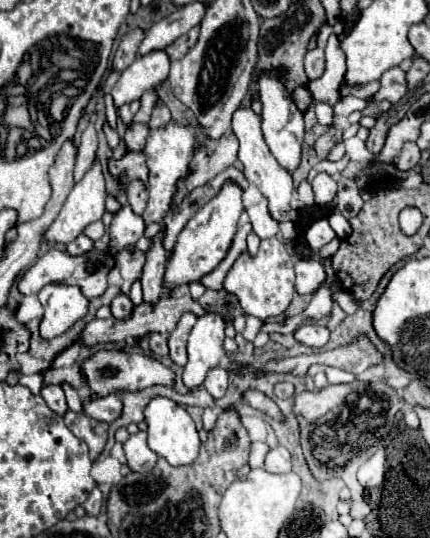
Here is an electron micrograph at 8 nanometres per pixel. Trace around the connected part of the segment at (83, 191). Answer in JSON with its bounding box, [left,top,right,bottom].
[45,159,105,243]

